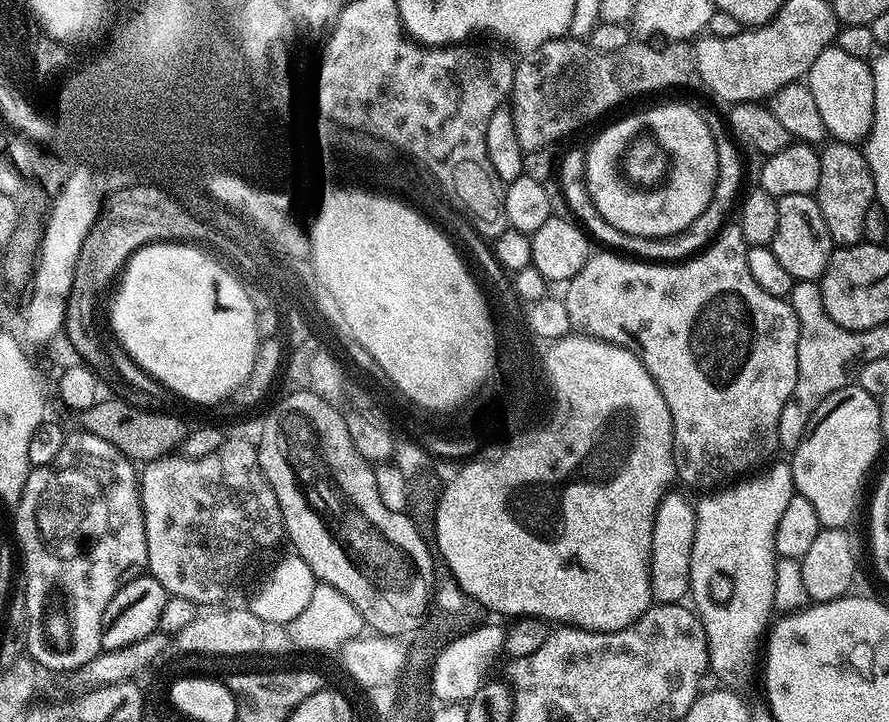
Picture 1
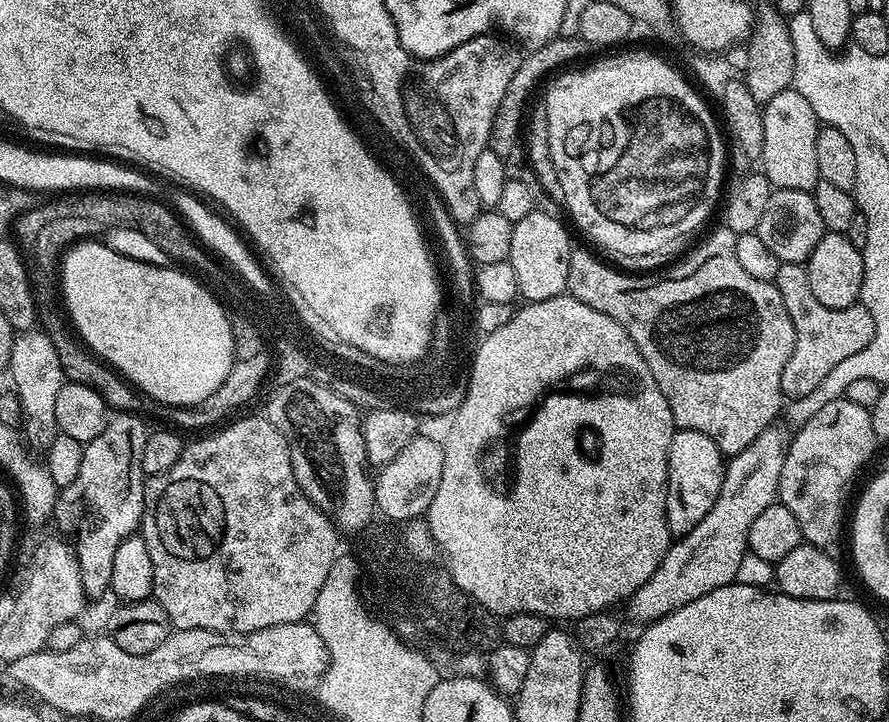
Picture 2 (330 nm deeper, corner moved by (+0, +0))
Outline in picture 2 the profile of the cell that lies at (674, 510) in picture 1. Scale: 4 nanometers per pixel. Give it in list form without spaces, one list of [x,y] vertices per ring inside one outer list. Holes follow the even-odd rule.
[[[678,430],[672,435],[668,451],[668,487],[664,494],[668,530],[673,537],[685,536],[710,514],[710,506],[722,490],[726,457],[706,434],[698,430]]]

